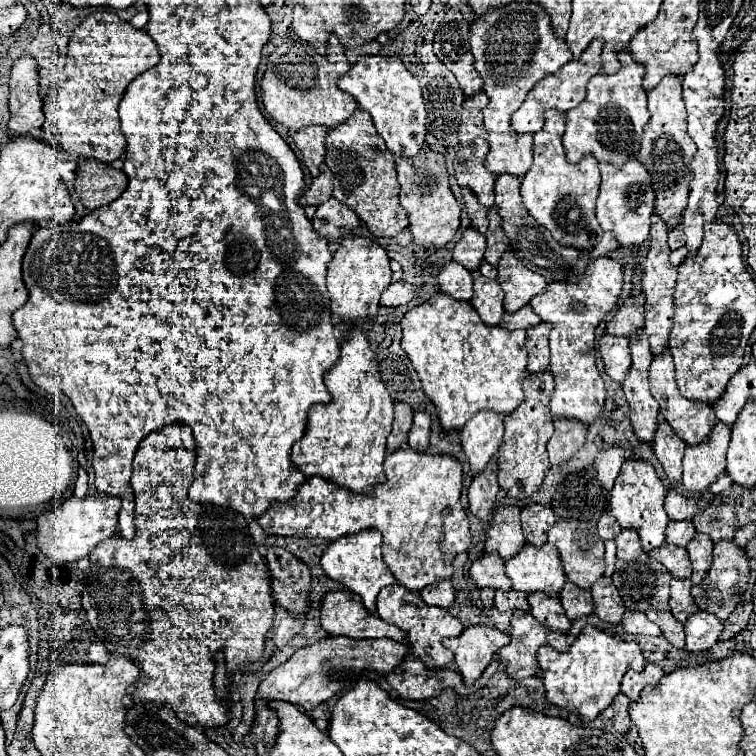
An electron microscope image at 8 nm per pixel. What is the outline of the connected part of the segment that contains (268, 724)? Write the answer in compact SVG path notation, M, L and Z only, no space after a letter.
M337 636L337 638L323 638L313 646L305 646L299 652L295 652L285 664L277 666L273 672L267 674L267 678L259 684L257 698L255 698L255 726L245 734L243 746L245 748L257 748L259 744L265 750L271 750L275 746L275 738L279 734L279 716L277 712L269 706L269 698L285 698L287 702L293 702L301 706L305 712L317 708L321 702L329 700L335 696L349 680L355 680L357 676L365 674L367 670L377 670L377 672L391 672L407 654L407 644L399 644L391 638L375 638L375 640L355 640L347 636Z

